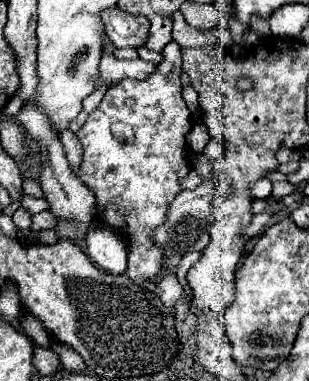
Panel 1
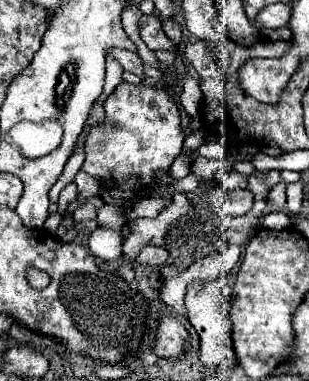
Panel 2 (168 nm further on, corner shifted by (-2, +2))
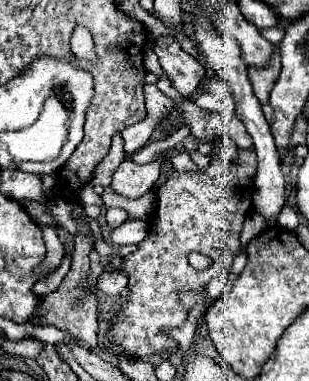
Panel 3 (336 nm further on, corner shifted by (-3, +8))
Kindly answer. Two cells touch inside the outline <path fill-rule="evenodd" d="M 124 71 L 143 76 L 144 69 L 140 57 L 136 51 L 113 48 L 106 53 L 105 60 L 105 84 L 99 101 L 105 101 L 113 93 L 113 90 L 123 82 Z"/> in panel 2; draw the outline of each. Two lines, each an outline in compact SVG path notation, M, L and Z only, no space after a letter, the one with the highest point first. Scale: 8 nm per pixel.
M121 48L111 49L111 57L122 65L122 69L130 73L134 73L139 77L143 76L144 69L140 57L136 51L121 50Z
M108 50L105 60L105 84L99 101L108 99L113 90L123 82L122 74L124 71L122 65L119 65L118 61L115 61L115 58L111 57L111 50Z

